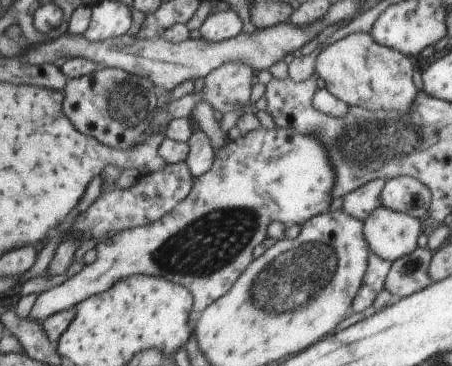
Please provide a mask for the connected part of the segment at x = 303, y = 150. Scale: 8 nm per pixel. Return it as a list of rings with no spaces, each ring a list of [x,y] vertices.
[[[261,125],[243,137],[229,139],[223,147],[214,149],[214,154],[211,169],[192,179],[194,189],[171,213],[148,226],[125,229],[119,231],[116,237],[111,235],[107,241],[99,241],[94,247],[96,260],[61,285],[41,292],[29,317],[42,323],[59,311],[107,291],[119,279],[131,275],[163,277],[186,287],[194,292],[195,312],[203,313],[211,303],[222,298],[245,273],[247,265],[255,261],[257,253],[263,250],[263,243],[271,239],[267,227],[273,221],[281,221],[285,226],[302,225],[316,215],[330,211],[333,202],[331,191],[335,189],[338,176],[331,165],[327,147],[323,147],[315,135],[301,135],[295,129],[278,126],[268,129]]]

